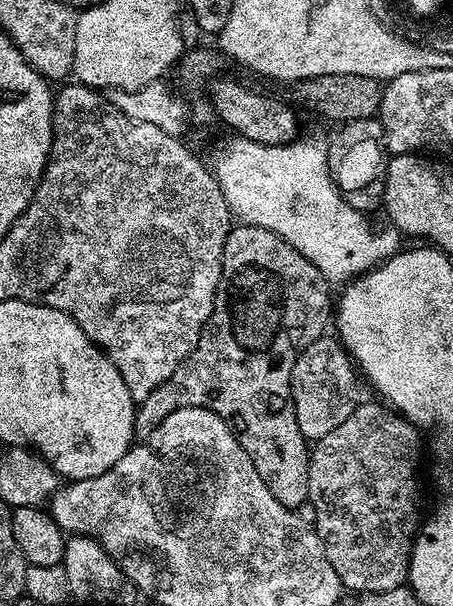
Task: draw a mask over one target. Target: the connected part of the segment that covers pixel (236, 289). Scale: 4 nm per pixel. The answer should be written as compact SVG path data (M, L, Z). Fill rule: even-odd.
M232 226L223 246L223 268L219 288L215 294L215 307L203 326L203 332L194 349L168 379L149 397L138 400L135 409L135 439L146 441L153 432L167 423L169 413L182 407L204 407L220 415L235 432L237 441L253 461L261 481L269 485L269 493L292 509L308 502L309 443L297 429L297 413L291 396L291 370L302 348L324 338L333 315L332 284L293 245L289 245L277 233L264 227Z

